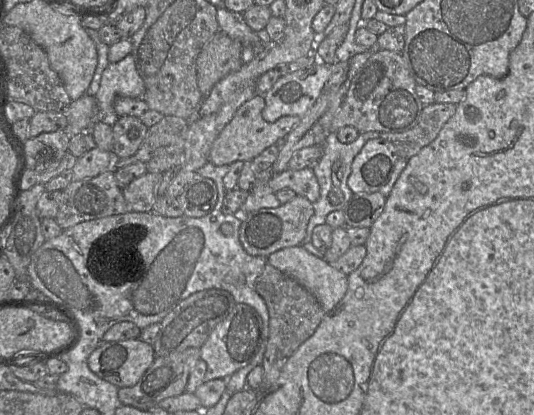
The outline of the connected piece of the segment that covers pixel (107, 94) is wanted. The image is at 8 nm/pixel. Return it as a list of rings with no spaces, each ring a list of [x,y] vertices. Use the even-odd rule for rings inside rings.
[[[128,54],[116,63],[109,63],[103,71],[98,92],[99,120],[112,126],[118,119],[113,109],[117,97],[143,98],[145,84],[139,75],[133,56]]]

